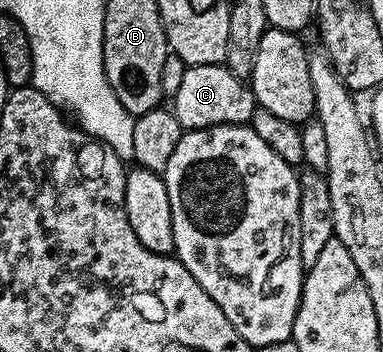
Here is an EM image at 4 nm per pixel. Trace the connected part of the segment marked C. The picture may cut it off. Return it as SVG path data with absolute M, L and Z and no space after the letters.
M225 63L189 66L172 98L172 112L183 130L207 129L213 125L245 125L252 119L255 108L254 92L249 84L232 75Z

